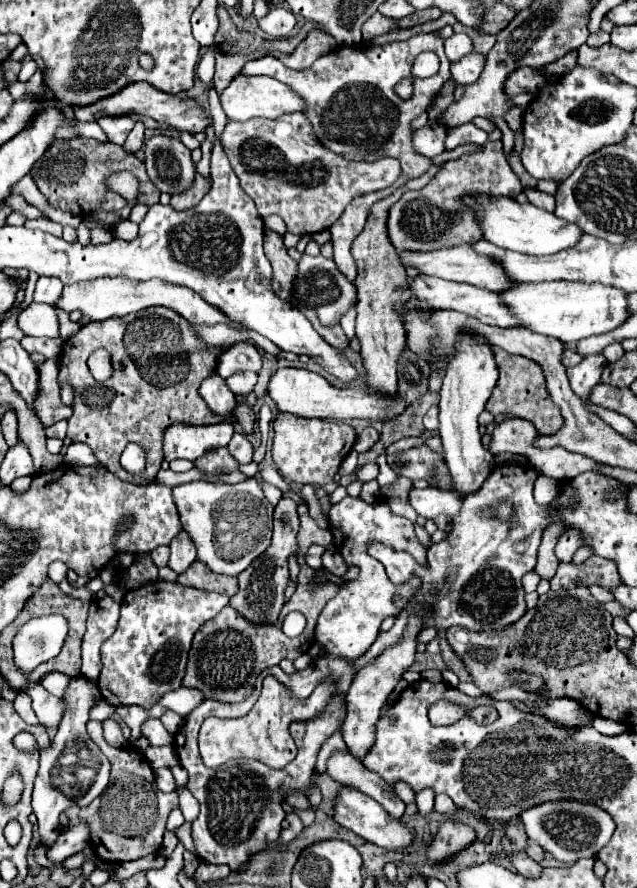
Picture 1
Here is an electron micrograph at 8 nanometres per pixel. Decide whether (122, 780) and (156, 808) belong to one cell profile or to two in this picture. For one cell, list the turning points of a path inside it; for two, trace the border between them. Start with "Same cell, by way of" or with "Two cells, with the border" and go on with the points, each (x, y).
Same cell, by way of (141, 791)

